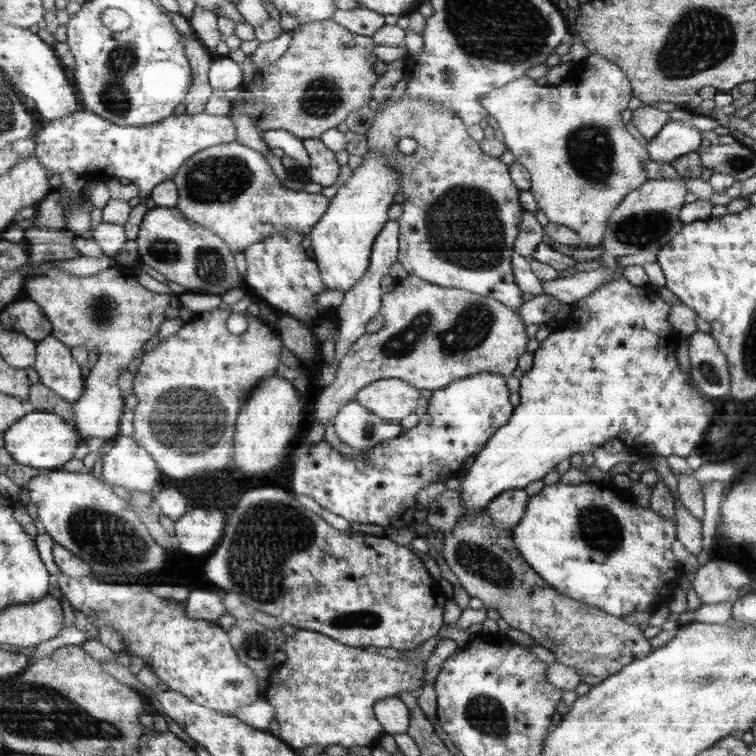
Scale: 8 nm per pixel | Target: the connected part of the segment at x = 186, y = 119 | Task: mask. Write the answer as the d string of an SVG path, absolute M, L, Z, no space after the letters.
M82 110L78 113L60 118L50 123L43 123L34 137L36 148L35 156L42 165L50 169L51 174L62 174L69 170L86 178L128 178L130 182L139 186L140 196L148 194L161 182L170 180L178 172L185 160L202 149L219 144L228 144L236 141L236 126L229 116L210 116L208 114L170 116L161 123L152 123L146 126L120 126L94 115L94 112Z

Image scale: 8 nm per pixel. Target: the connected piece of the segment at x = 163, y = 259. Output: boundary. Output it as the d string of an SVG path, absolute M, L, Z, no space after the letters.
M156 206L148 210L139 226L139 233L135 241L137 242L138 261L140 263L148 264L169 281L178 283L180 286L192 290L192 292L224 295L228 290L240 286L240 282L243 282L242 276L236 270L234 254L232 254L229 244L213 230L190 220L176 207Z

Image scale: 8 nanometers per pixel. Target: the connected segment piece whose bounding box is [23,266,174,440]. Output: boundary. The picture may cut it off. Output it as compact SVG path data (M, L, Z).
M116 266L94 276L81 277L52 267L43 275L27 277L23 293L38 303L52 324L54 337L70 347L83 346L88 353L96 350L98 354L98 362L86 378L85 394L73 403L73 425L83 439L117 437L124 410L118 379L134 358L144 354L144 344L156 336L174 295L146 290L134 274L120 272Z

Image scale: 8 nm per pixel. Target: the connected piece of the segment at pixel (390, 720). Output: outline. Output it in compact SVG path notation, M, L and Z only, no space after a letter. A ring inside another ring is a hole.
M398 696L378 701L374 706L376 717L386 729L387 734L406 733L410 724L410 713L403 700Z

